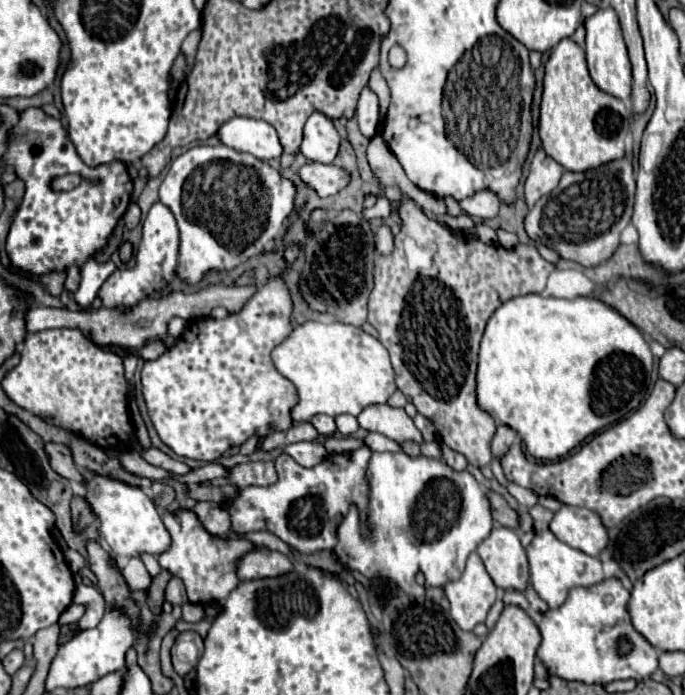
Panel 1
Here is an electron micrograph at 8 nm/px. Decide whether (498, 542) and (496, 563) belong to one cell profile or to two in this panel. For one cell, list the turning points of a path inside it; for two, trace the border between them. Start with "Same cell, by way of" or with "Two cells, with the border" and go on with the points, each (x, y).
Same cell, by way of (494, 552)

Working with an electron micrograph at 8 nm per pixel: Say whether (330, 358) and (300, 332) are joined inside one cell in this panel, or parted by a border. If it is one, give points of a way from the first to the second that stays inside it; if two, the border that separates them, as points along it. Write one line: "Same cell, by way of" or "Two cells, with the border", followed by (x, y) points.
Same cell, by way of (314, 349)

